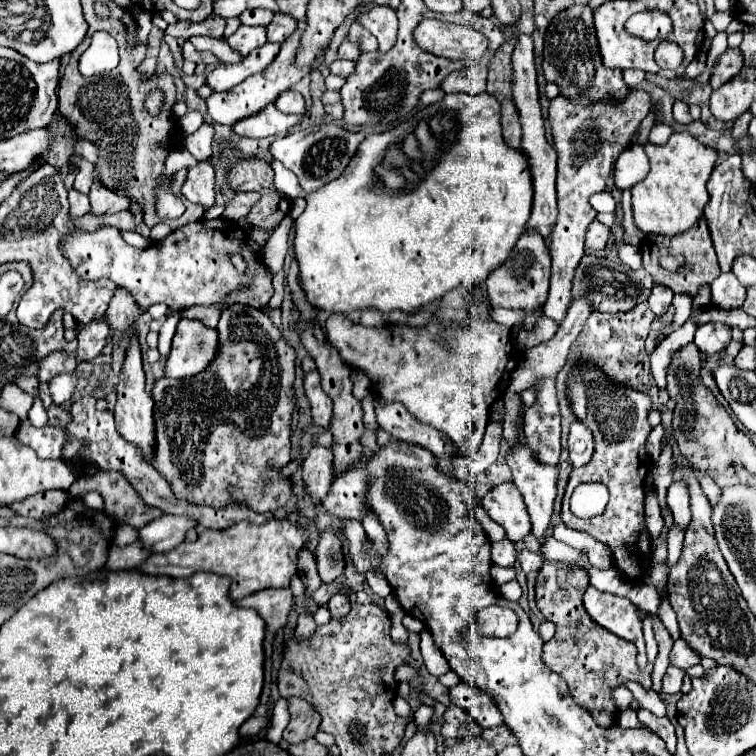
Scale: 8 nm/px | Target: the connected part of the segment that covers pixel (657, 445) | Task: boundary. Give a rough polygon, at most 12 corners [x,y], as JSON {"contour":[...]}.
{"contour":[[661,425],[651,429],[647,453],[653,463],[659,459],[663,433]]}

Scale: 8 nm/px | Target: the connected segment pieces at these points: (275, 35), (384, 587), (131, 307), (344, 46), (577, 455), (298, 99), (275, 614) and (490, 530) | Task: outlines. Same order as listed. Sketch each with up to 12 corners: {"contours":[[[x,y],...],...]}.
{"contours":[[[275,13],[267,25],[269,41],[285,41],[297,27],[297,19]],[[367,571],[367,583],[377,597],[391,593],[379,571]],[[117,289],[107,321],[113,331],[129,331],[141,309],[125,289]],[[345,39],[339,47],[341,59],[357,61],[357,45]],[[581,421],[569,431],[573,467],[593,457],[593,433]],[[289,89],[275,99],[285,113],[305,113],[305,99]],[[265,589],[245,599],[265,619],[269,631],[289,623],[291,589]],[[475,505],[473,515],[491,541],[503,539],[505,529]]]}

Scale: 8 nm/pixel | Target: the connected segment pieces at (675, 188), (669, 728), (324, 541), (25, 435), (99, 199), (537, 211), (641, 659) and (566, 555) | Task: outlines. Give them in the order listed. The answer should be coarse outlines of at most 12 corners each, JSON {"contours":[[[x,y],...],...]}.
{"contours":[[[689,131],[643,147],[633,185],[643,233],[683,233],[703,217],[717,149]],[[637,709],[649,731],[665,741],[667,749],[675,749],[675,725],[667,717]],[[327,531],[315,551],[317,573],[331,583],[343,573],[341,541]],[[21,421],[17,439],[41,459],[59,459],[65,431]],[[97,177],[89,199],[93,213],[129,209],[129,199],[105,187]],[[533,39],[513,53],[521,149],[533,171],[527,227],[549,237],[557,217],[557,155],[545,139]],[[595,587],[583,605],[595,623],[635,643],[637,665],[647,665],[635,605]],[[546,539],[540,552],[547,560],[572,565],[579,561],[577,549]]]}

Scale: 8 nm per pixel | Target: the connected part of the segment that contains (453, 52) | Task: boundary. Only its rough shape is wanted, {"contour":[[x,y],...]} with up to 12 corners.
{"contour":[[437,19],[413,39],[423,51],[455,61],[481,59],[489,39]]}

